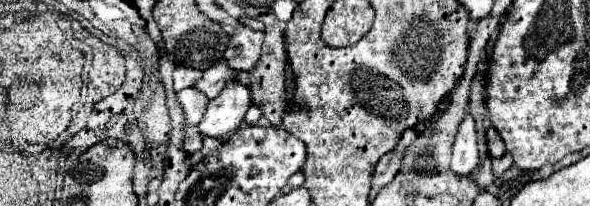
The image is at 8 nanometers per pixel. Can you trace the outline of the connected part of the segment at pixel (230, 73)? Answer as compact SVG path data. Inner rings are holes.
M218 63L218 65L212 65L210 69L206 69L194 87L198 91L202 91L208 99L214 99L222 91L222 85L226 85L226 81L230 81L230 77L238 79L238 75L240 73L234 73L234 69L230 69L226 63Z

